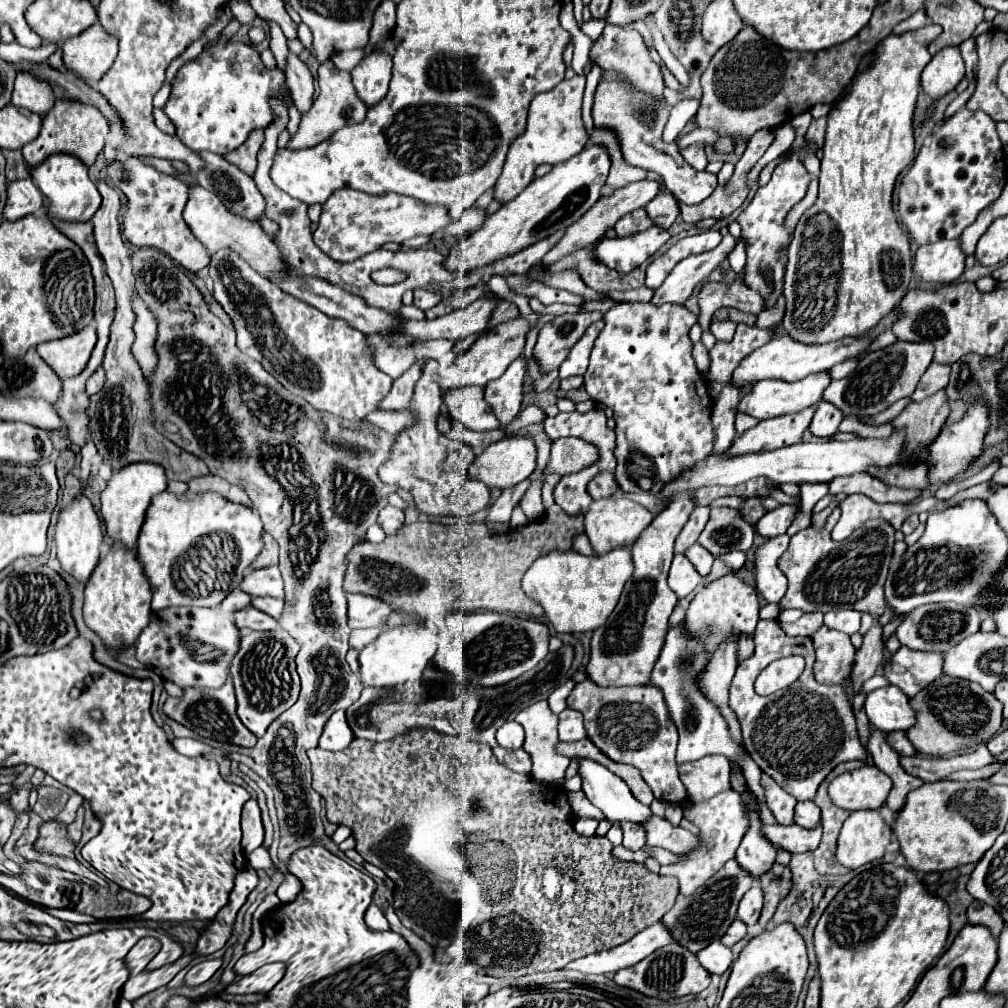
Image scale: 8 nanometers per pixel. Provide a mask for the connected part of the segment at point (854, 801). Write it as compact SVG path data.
M864 765L832 779L828 785L828 797L832 797L834 805L848 811L880 809L890 789L892 781L886 773L876 767Z

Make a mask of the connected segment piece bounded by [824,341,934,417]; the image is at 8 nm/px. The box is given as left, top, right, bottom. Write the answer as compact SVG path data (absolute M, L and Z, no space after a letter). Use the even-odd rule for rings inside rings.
M896 341L894 345L886 349L868 353L852 375L840 381L832 381L828 389L824 391L824 399L836 405L844 415L854 415L854 417L878 415L884 409L888 409L892 403L896 403L898 399L910 397L916 391L920 377L932 363L932 353L934 353L934 347L930 343Z

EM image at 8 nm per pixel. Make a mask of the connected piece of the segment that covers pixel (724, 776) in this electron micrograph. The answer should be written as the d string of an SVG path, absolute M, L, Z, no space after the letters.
M708 755L678 767L680 781L692 801L708 801L716 793L730 789L730 761L724 755Z

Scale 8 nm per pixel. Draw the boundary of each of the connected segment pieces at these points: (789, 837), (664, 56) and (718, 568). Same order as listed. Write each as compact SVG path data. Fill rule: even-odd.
M822 823L816 829L800 829L800 825L764 825L764 837L770 839L776 847L790 853L814 851L822 837Z
M647 16L644 19L644 22L650 29L653 37L654 47L659 53L661 59L666 64L668 69L671 73L675 76L678 82L686 87L688 85L690 77L688 72L684 69L684 67L679 63L679 61L674 57L674 55L669 50L668 46L666 45L663 36L657 30L654 30L652 25L651 16Z
M718 559L714 561L712 567L712 571L704 578L704 581L708 583L733 572L732 568L728 567L723 561Z

